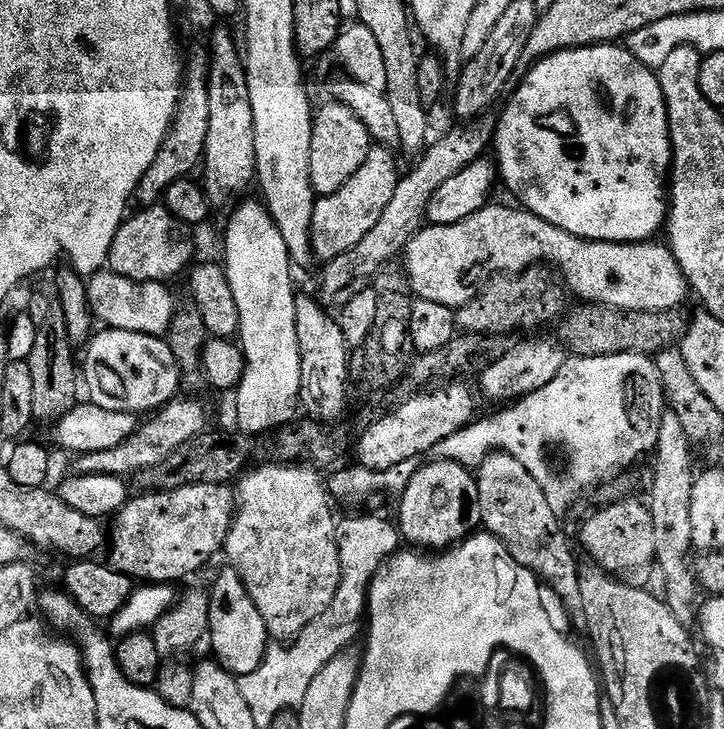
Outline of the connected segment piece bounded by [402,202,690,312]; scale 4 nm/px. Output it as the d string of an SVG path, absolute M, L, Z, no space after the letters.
M492 202L457 224L433 224L421 228L409 240L407 248L402 253L402 268L408 274L408 285L412 288L413 297L430 302L442 302L442 306L458 310L477 296L484 272L519 274L541 262L558 270L567 291L575 299L577 296L577 301L605 304L607 308L617 308L623 312L674 310L680 308L683 300L690 296L688 280L667 243L615 244L605 240L584 240L546 222L523 207L515 207L507 208L504 204Z

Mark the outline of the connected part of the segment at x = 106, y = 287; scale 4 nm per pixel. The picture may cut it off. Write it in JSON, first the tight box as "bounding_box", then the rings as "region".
{"bounding_box":[87,270,172,337],"region":[[[111,270],[97,271],[87,281],[88,301],[91,312],[101,325],[118,330],[141,332],[147,336],[163,337],[172,324],[172,292],[167,283],[140,284],[130,278],[122,278]]]}

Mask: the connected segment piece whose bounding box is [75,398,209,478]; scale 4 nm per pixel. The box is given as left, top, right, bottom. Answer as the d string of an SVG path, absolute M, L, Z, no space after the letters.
M177 398L159 409L151 418L137 427L133 434L122 446L114 446L112 450L86 452L75 457L75 471L81 476L98 474L99 476L118 476L132 478L146 471L147 468L158 466L178 450L186 442L201 435L209 427L208 412L199 404L196 398Z

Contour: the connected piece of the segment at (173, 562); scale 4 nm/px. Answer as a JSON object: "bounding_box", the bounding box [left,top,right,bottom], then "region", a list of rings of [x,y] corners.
{"bounding_box":[110,484,238,584],"region":[[[195,484],[171,490],[152,490],[147,494],[149,496],[140,496],[137,500],[136,497],[129,499],[128,505],[114,517],[116,525],[110,528],[111,567],[131,576],[136,582],[172,584],[194,575],[216,555],[221,555],[238,507],[235,491],[229,485]]]}

